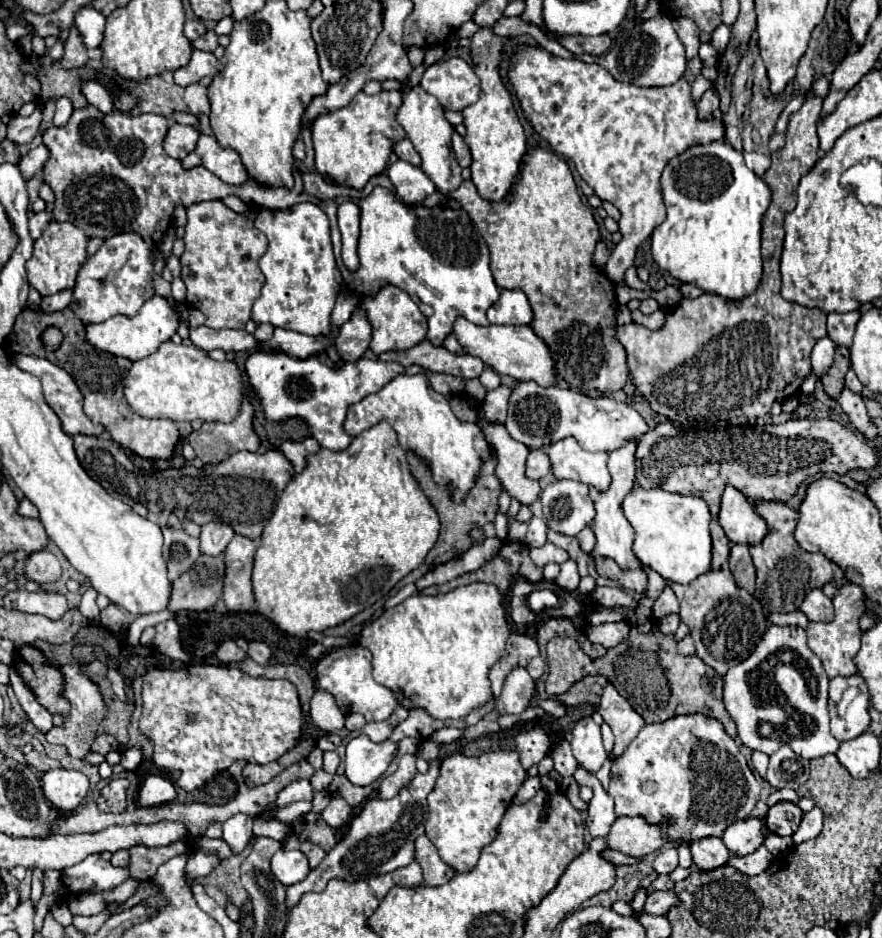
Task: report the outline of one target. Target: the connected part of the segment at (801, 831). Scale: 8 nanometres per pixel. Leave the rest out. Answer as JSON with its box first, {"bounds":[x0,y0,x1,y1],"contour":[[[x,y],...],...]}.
{"bounds":[793,806,823,844],"contour":[[[815,806],[811,812],[803,814],[803,820],[797,828],[797,832],[793,834],[793,844],[801,844],[805,840],[815,838],[823,828],[823,810],[819,810],[819,806]]]}

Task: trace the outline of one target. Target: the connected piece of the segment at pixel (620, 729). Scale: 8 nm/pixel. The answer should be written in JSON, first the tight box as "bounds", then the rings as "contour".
{"bounds":[599,684,645,758],"contour":[[[611,684],[605,686],[603,690],[599,714],[603,716],[603,720],[611,726],[615,734],[615,746],[611,750],[611,756],[619,758],[619,754],[623,754],[623,750],[631,744],[631,740],[645,726],[645,722],[643,718],[639,718],[635,710],[631,710],[631,704]]]}

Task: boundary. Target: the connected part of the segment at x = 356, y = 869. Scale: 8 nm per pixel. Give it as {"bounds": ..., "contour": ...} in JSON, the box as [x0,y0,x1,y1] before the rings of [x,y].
{"bounds":[287,760,439,910],"contour":[[[431,760],[429,770],[425,774],[415,774],[415,778],[403,788],[407,792],[407,802],[401,802],[399,796],[391,800],[367,802],[361,814],[351,822],[347,836],[333,850],[327,852],[323,862],[313,868],[303,882],[297,882],[287,888],[287,910],[295,908],[305,892],[323,892],[331,878],[343,878],[349,882],[363,880],[393,872],[413,862],[413,842],[425,832],[423,826],[427,820],[427,794],[433,790],[437,776],[439,762]]]}

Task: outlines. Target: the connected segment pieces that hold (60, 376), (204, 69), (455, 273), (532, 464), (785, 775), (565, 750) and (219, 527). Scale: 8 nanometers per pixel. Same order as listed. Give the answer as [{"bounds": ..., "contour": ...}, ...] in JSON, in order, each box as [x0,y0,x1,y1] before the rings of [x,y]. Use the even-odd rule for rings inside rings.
[{"bounds":[13,354,105,436],"contour":[[[15,354],[15,356],[13,356],[13,362],[15,362],[21,370],[25,370],[25,372],[29,372],[29,374],[35,374],[35,376],[41,380],[45,400],[47,400],[47,404],[53,408],[53,412],[59,416],[65,434],[69,434],[69,436],[73,436],[73,434],[99,436],[99,434],[105,430],[103,426],[93,424],[91,418],[87,418],[87,414],[83,412],[83,394],[81,394],[81,390],[77,388],[75,380],[73,380],[63,368],[59,368],[59,366],[53,364],[53,362],[49,362],[47,358],[25,356],[25,354]]]},{"bounds":[173,50,223,86],"contour":[[[193,50],[191,62],[179,70],[173,72],[175,76],[175,84],[179,86],[189,86],[193,82],[199,82],[205,76],[215,76],[223,70],[223,64],[209,52],[201,52],[201,50]]]},{"bounds":[319,186,501,346],"contour":[[[377,186],[367,198],[353,200],[361,210],[359,214],[361,216],[361,236],[359,236],[361,266],[357,272],[349,272],[341,262],[341,234],[337,228],[337,208],[343,200],[345,198],[323,200],[319,208],[327,214],[331,222],[331,240],[333,240],[335,258],[337,258],[337,264],[341,268],[343,280],[349,286],[349,290],[353,290],[359,296],[375,294],[385,284],[393,284],[405,290],[415,300],[415,304],[421,308],[423,316],[427,318],[427,324],[429,324],[427,340],[433,346],[443,346],[445,338],[453,334],[453,324],[457,318],[467,318],[469,322],[475,322],[477,326],[489,326],[485,312],[491,308],[491,304],[497,302],[501,292],[489,270],[489,248],[465,210],[453,210],[449,206],[433,206],[433,208],[405,206],[401,200],[395,198],[393,192],[389,192],[383,186]]]},{"bounds":[527,450,551,480],"contour":[[[531,450],[527,458],[527,476],[533,480],[541,480],[551,470],[551,462],[543,450]]]},{"bounds":[767,746,809,790],"contour":[[[781,746],[769,758],[767,768],[767,782],[773,788],[793,788],[799,790],[809,778],[809,760],[799,758],[789,746]]]},{"bounds":[551,739,578,777],"contour":[[[563,739],[562,743],[557,743],[551,751],[551,757],[554,761],[554,769],[559,772],[562,777],[573,776],[578,768],[576,759],[574,758],[571,750],[570,743]]]},{"bounds":[201,522,235,556],"contour":[[[207,522],[201,526],[201,552],[209,554],[209,556],[217,556],[221,554],[227,544],[231,542],[231,538],[235,536],[235,532],[231,530],[231,526],[223,524],[223,522]]]}]

